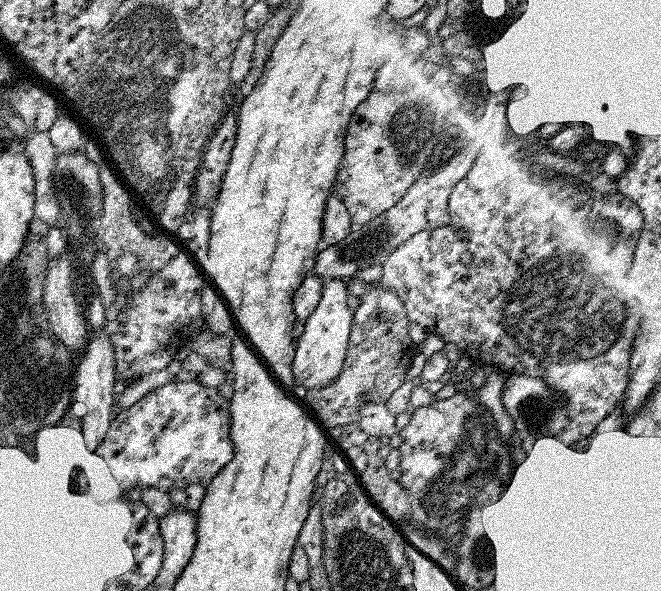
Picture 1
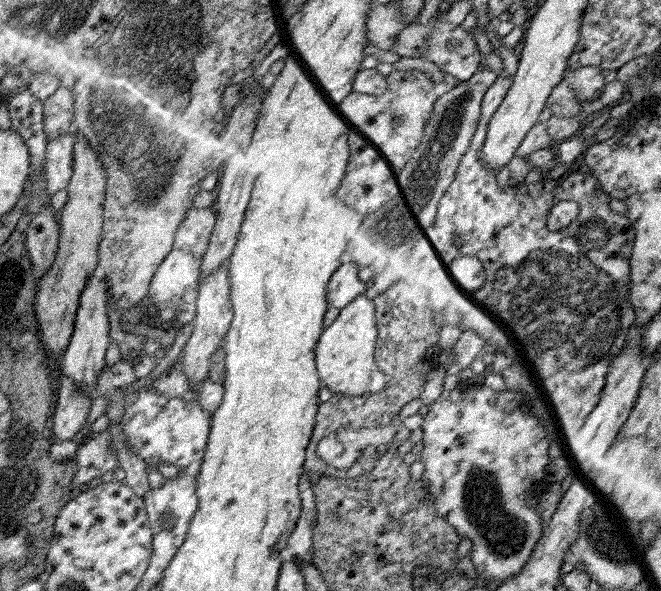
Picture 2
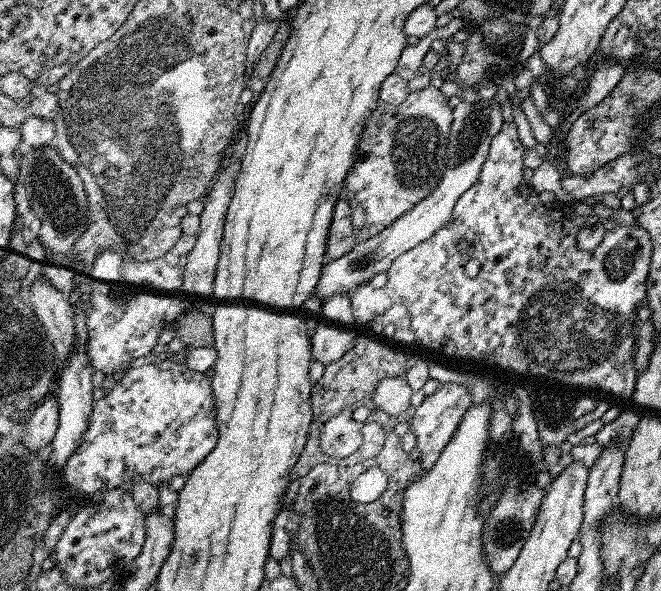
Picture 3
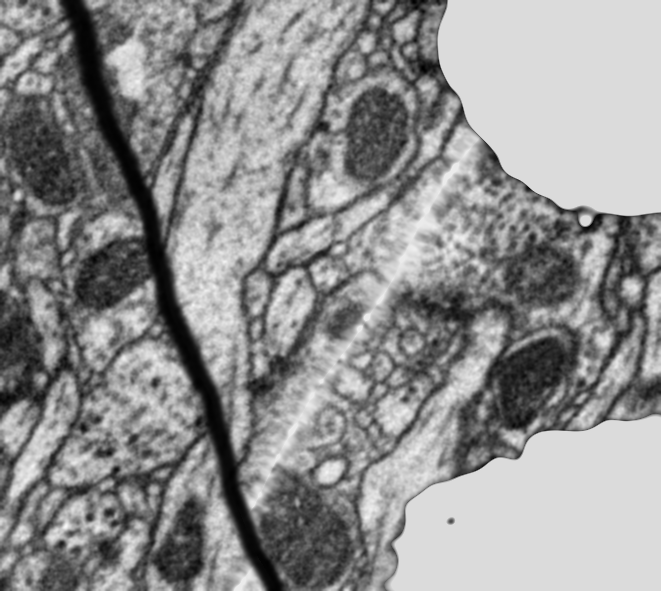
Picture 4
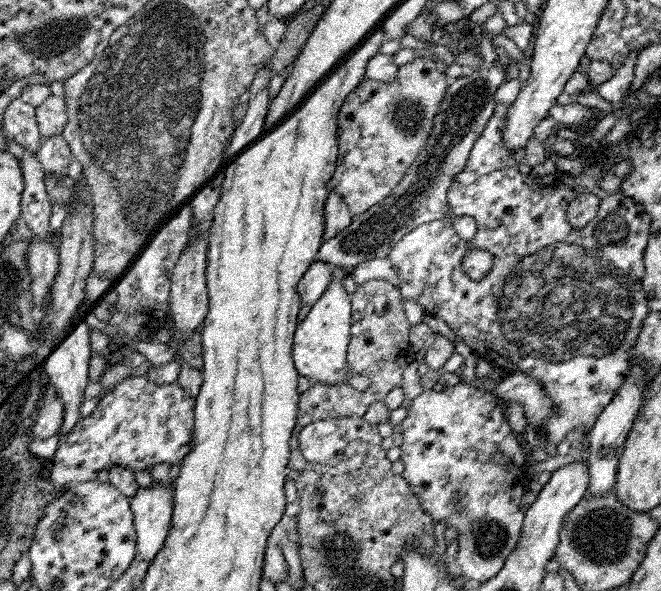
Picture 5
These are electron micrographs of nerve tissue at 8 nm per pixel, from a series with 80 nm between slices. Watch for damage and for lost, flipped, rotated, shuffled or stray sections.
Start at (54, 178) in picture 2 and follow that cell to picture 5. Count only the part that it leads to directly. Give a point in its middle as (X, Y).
(54, 154)

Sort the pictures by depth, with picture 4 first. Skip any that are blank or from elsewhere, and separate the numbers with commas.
4, 3, 1, 5, 2

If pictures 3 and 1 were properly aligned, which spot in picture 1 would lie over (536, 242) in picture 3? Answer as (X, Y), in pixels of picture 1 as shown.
(533, 227)

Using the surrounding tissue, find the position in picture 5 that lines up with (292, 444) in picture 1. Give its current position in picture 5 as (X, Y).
(262, 433)

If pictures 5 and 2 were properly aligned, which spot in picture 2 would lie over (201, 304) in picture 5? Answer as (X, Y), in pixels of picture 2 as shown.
(226, 310)

